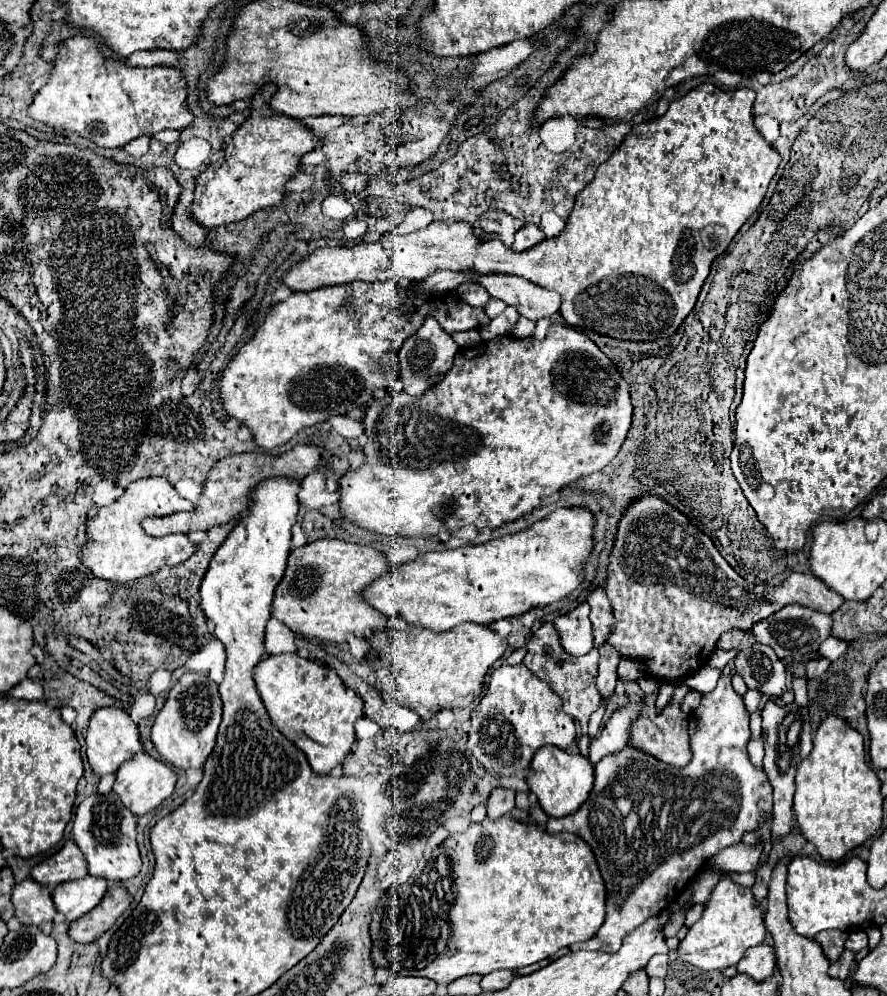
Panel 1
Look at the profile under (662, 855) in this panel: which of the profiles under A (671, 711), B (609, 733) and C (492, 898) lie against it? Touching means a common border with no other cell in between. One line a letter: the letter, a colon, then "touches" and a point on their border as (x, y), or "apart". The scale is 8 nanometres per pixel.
A: touches (662, 760)
B: touches (610, 754)
C: touches (600, 873)

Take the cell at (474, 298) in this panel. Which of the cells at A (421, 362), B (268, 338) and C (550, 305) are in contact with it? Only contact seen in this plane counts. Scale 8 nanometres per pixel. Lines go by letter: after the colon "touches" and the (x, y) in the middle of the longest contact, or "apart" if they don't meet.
A: apart
B: touches (467, 301)
C: touches (485, 288)

